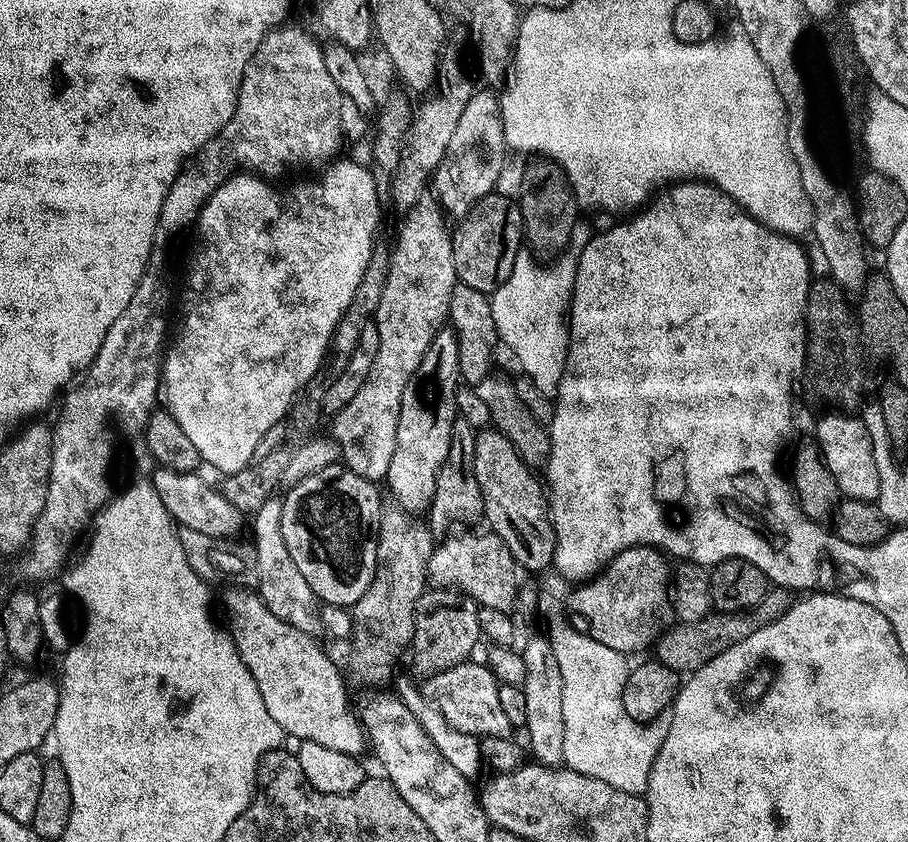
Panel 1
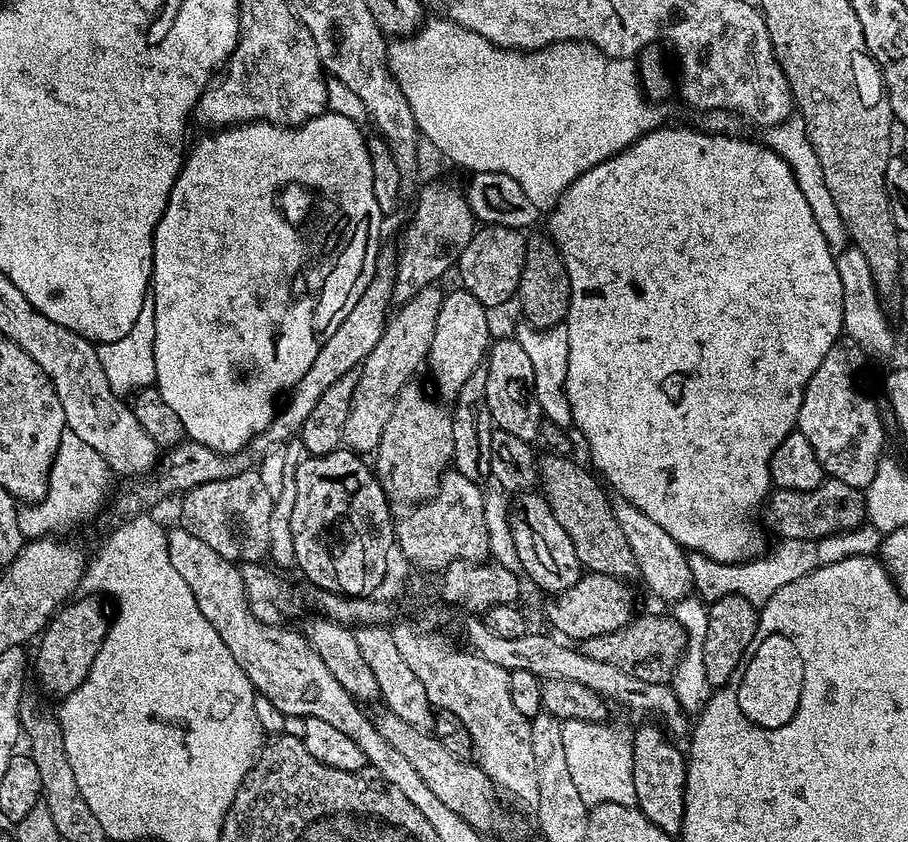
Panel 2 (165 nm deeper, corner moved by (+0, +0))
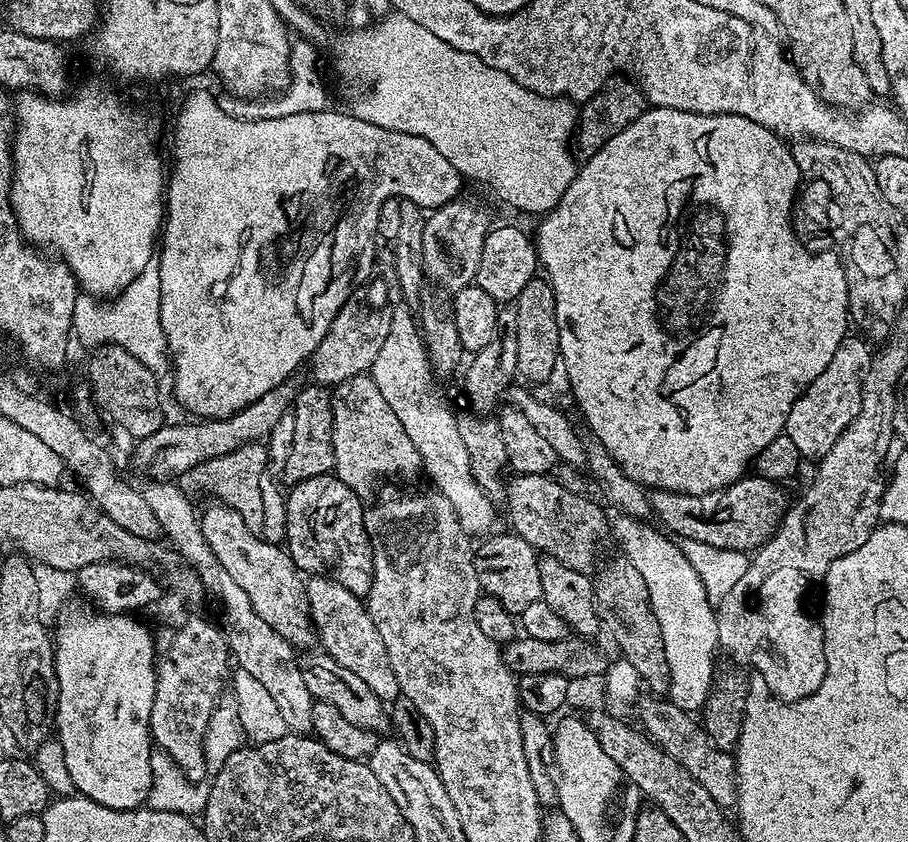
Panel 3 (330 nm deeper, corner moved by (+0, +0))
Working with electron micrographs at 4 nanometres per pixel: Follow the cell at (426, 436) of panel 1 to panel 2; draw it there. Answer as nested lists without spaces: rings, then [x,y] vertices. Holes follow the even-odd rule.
[[[456,286],[453,292],[449,291],[445,295],[442,310],[438,310],[438,318],[434,322],[434,338],[430,342],[426,361],[426,368],[432,371],[432,384],[437,392],[435,395],[441,401],[455,401],[462,386],[466,386],[466,378],[481,371],[490,347],[488,316],[489,309],[463,286]]]

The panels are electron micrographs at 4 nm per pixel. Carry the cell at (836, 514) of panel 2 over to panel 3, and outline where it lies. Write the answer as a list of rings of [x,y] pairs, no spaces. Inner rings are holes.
[[[745,474],[718,492],[691,496],[685,492],[667,492],[664,488],[656,488],[647,495],[651,511],[675,537],[698,539],[708,546],[747,553],[763,544],[778,526],[782,507],[775,488],[778,488],[777,481]]]

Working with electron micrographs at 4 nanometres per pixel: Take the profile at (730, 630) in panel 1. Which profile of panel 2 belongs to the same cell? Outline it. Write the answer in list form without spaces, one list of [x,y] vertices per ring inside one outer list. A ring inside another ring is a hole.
[[[637,615],[626,626],[614,630],[610,634],[598,634],[598,638],[590,638],[579,645],[578,651],[586,658],[595,662],[609,663],[616,666],[623,673],[628,674],[640,683],[668,684],[676,672],[678,662],[684,657],[684,649],[688,646],[688,639],[682,626],[671,615],[668,616],[640,616]]]

